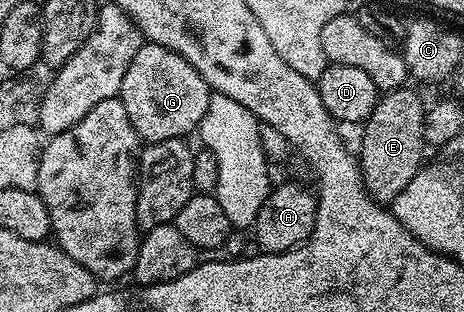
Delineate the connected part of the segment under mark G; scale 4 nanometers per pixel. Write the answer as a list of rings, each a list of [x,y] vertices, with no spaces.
[[[144,42],[125,71],[117,97],[125,105],[125,113],[129,113],[129,121],[140,140],[156,143],[190,136],[190,131],[192,134],[198,128],[201,117],[205,117],[212,94],[201,73],[185,57],[156,43]]]

